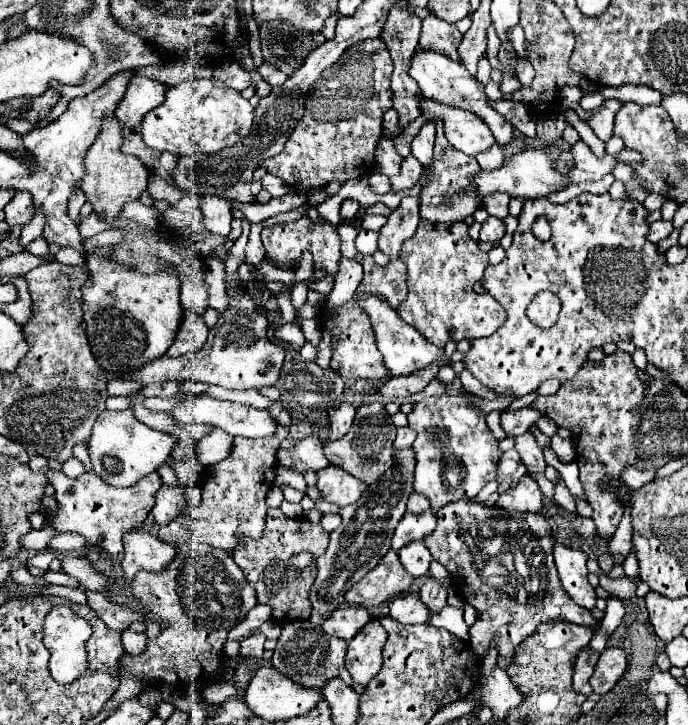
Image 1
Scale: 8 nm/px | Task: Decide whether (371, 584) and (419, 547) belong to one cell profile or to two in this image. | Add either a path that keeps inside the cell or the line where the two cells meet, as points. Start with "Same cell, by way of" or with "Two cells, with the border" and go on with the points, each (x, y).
Two cells, with the border (398, 551), (399, 560), (401, 561), (401, 564), (403, 564), (405, 570), (409, 572), (411, 576), (414, 576), (414, 579)

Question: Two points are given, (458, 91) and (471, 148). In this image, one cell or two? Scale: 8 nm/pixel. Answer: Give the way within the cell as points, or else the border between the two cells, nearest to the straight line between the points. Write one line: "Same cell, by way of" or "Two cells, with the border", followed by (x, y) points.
Two cells, with the border (420, 93), (430, 99), (441, 101), (443, 104), (473, 112), (490, 128), (496, 143)

